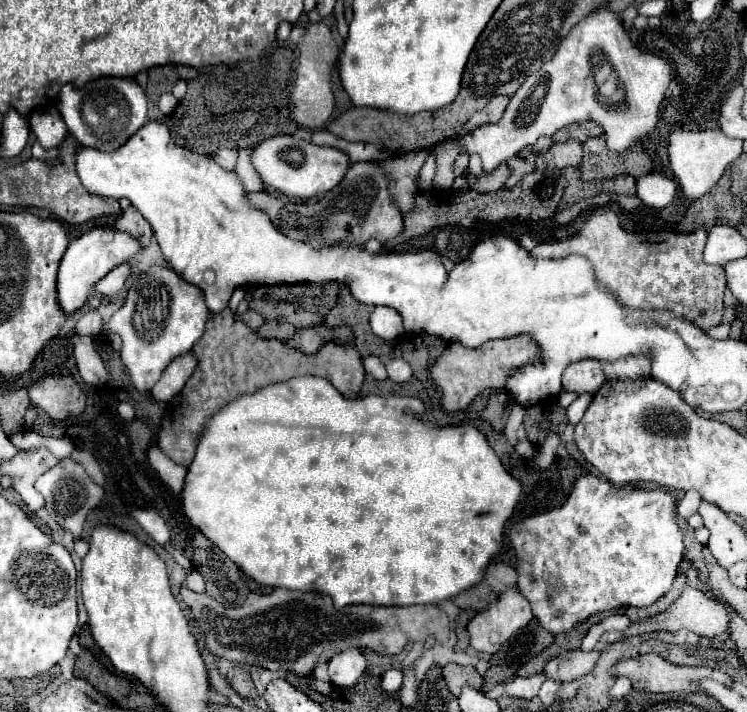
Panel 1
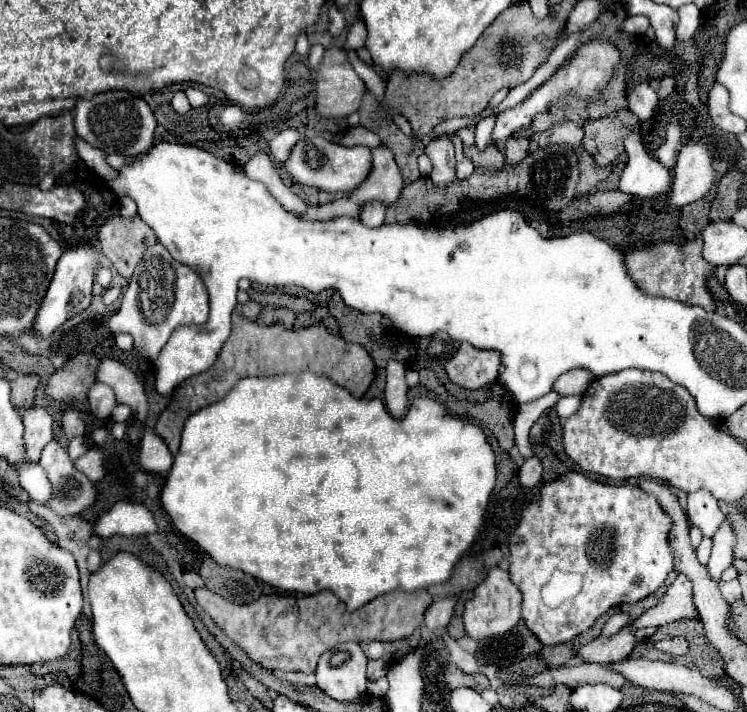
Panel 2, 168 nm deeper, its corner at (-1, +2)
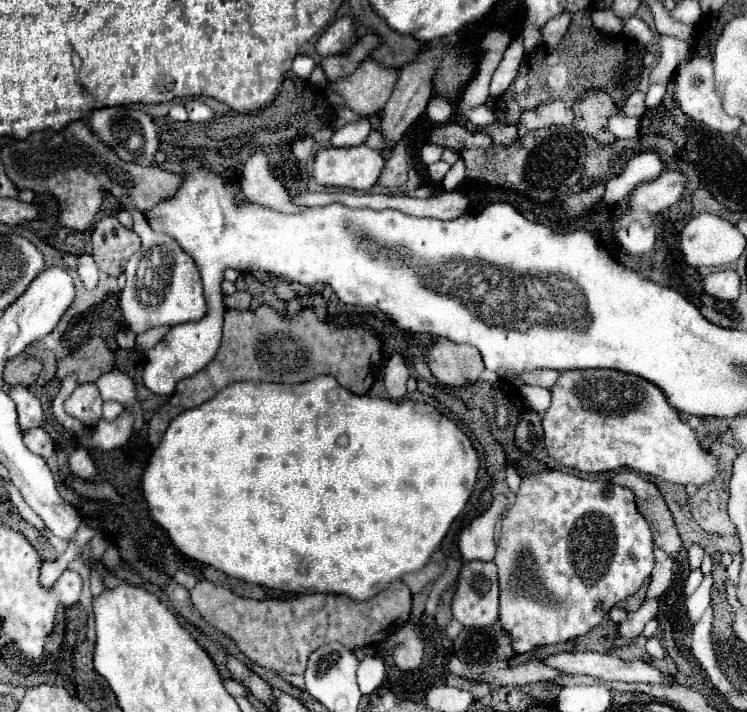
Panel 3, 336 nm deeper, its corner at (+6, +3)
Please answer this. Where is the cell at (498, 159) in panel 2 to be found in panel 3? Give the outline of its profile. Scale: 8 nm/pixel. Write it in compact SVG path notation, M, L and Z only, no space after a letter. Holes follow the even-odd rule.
M448 122L438 126L432 134L430 134L430 142L438 144L438 146L446 146L446 148L454 148L454 150L466 150L466 148L488 148L492 146L492 138L486 136L484 132L468 132L466 128Z

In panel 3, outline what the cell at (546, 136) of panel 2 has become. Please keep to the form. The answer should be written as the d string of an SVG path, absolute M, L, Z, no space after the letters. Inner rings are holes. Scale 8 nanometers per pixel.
M556 100L556 102L550 102L550 104L538 106L532 112L524 112L520 116L518 134L520 134L520 138L524 138L532 130L550 128L550 126L570 126L572 122L574 122L572 110Z

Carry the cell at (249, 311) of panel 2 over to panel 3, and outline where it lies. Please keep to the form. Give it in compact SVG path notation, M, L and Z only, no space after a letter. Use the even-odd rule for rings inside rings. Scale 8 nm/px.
M236 292L232 296L226 296L224 298L224 304L226 308L238 308L238 310L248 310L250 308L250 300L252 296L248 292Z

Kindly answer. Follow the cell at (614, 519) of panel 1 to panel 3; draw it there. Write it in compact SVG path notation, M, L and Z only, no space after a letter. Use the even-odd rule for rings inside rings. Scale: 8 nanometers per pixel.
M546 470L540 474L524 476L514 504L506 510L506 516L502 518L502 536L496 546L496 558L494 558L494 562L498 566L498 578L500 578L500 624L510 634L512 648L518 654L522 654L522 652L530 652L540 646L566 642L570 638L590 632L594 626L600 624L600 620L608 614L608 610L614 604L622 602L624 598L638 592L640 586L644 584L644 580L650 578L652 568L654 568L654 546L656 544L652 540L652 532L650 532L644 516L640 516L640 512L636 508L636 496L630 488L622 488L622 486L616 486L606 480L584 480L584 478L578 478L578 476L560 472L560 470Z

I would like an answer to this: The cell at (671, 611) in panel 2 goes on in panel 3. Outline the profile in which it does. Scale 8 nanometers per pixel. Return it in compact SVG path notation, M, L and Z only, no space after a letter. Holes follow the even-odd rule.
M656 548L656 568L652 572L652 580L648 586L648 600L658 600L664 596L664 592L672 586L674 582L674 570L672 570L674 562L668 554L664 554L660 548Z

